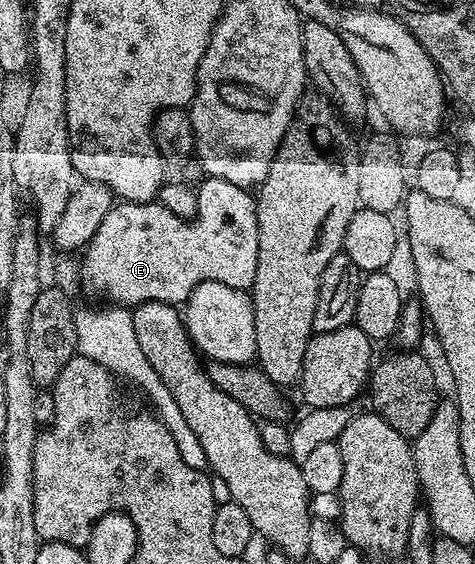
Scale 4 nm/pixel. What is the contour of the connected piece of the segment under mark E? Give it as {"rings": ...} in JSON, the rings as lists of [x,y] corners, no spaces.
{"rings":[[[207,177],[206,183],[202,187],[197,187],[198,195],[198,214],[189,220],[176,216],[168,207],[155,200],[152,202],[124,202],[119,201],[114,204],[104,220],[101,221],[99,228],[96,229],[95,235],[84,247],[86,259],[80,262],[80,278],[94,294],[106,298],[107,303],[133,308],[141,302],[168,302],[171,304],[184,304],[190,298],[190,293],[200,284],[205,282],[219,282],[228,284],[228,288],[249,291],[256,280],[256,260],[258,259],[258,221],[256,220],[256,198],[253,193],[245,186],[228,184],[228,180]]]}

